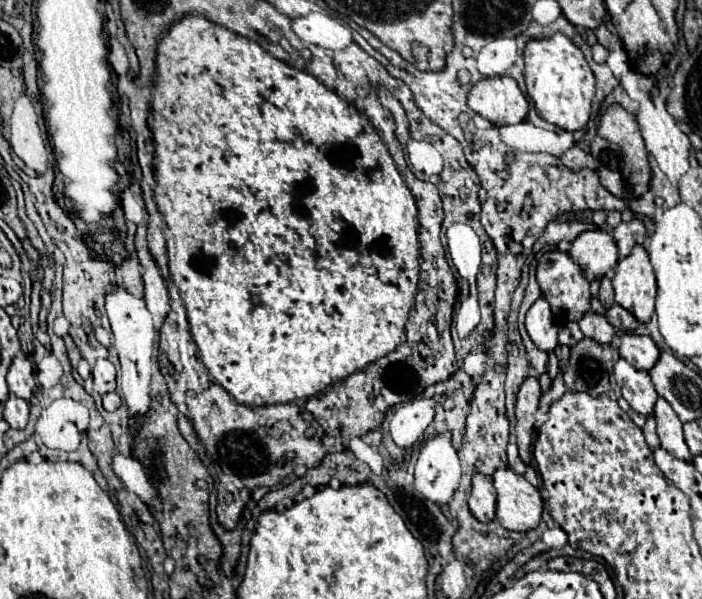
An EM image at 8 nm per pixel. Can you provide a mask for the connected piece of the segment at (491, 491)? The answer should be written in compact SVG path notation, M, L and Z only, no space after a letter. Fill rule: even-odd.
M476 473L472 477L472 491L468 497L468 507L480 523L490 523L496 515L496 489L492 479Z

